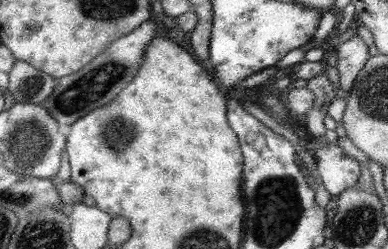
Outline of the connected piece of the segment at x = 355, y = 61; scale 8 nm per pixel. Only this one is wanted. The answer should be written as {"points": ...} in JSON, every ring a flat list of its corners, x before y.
{"points":[[354,35,338,46,338,54,333,64,340,75,340,89,349,93,350,86,370,58,369,47,358,35]]}

